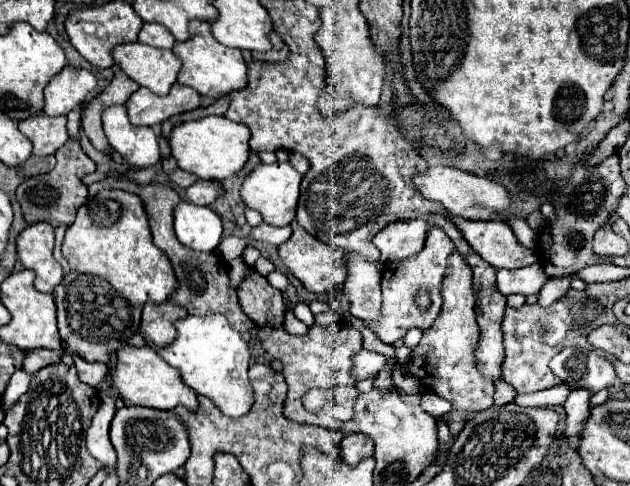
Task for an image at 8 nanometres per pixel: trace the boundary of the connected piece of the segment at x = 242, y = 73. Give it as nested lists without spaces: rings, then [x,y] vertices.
[[[193,20],[189,24],[191,38],[187,42],[177,42],[173,46],[173,52],[179,56],[183,62],[183,68],[179,72],[177,82],[195,88],[199,94],[209,96],[209,98],[223,98],[225,94],[233,90],[243,90],[249,82],[249,72],[247,72],[247,62],[241,54],[241,50],[221,46],[213,34],[211,34],[211,24],[209,22],[197,22]]]

